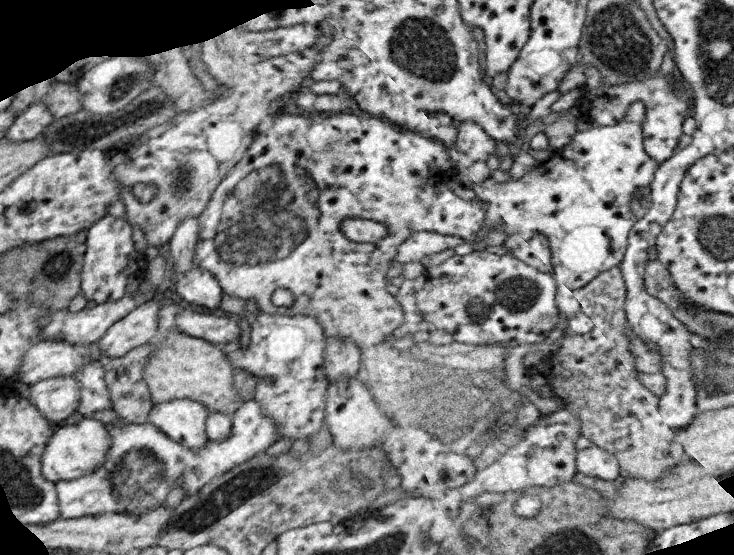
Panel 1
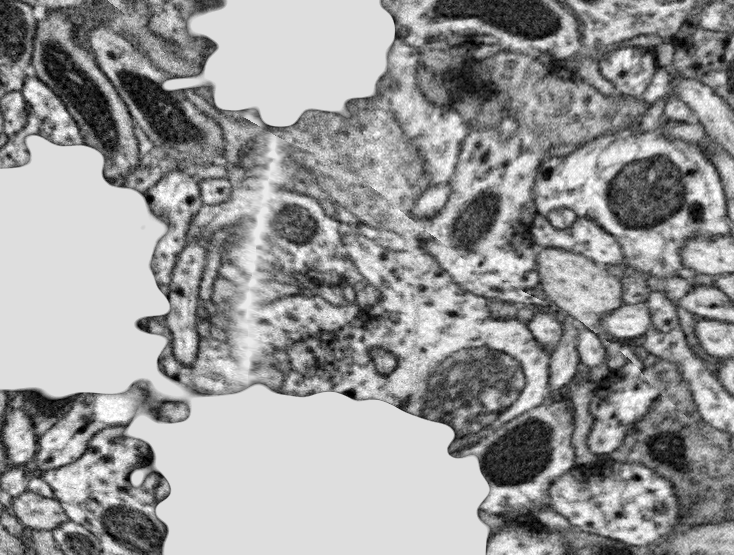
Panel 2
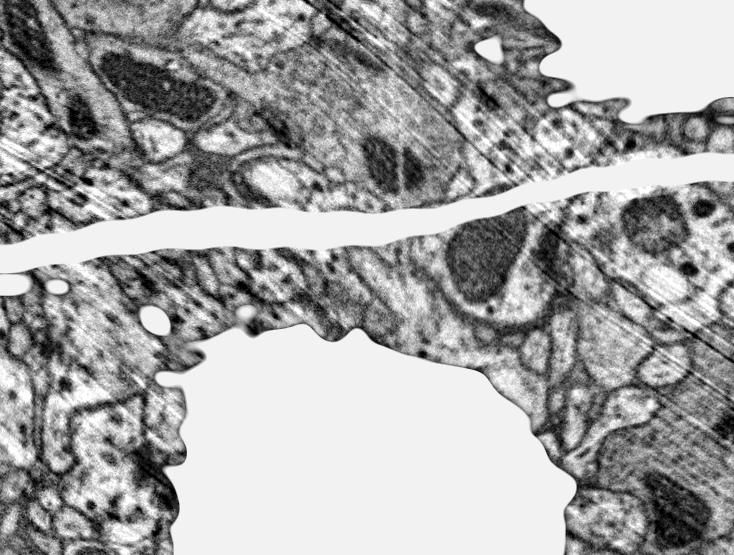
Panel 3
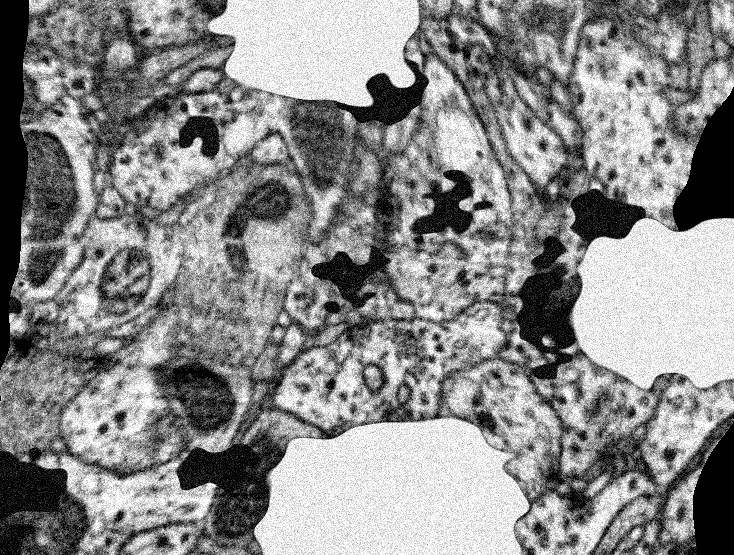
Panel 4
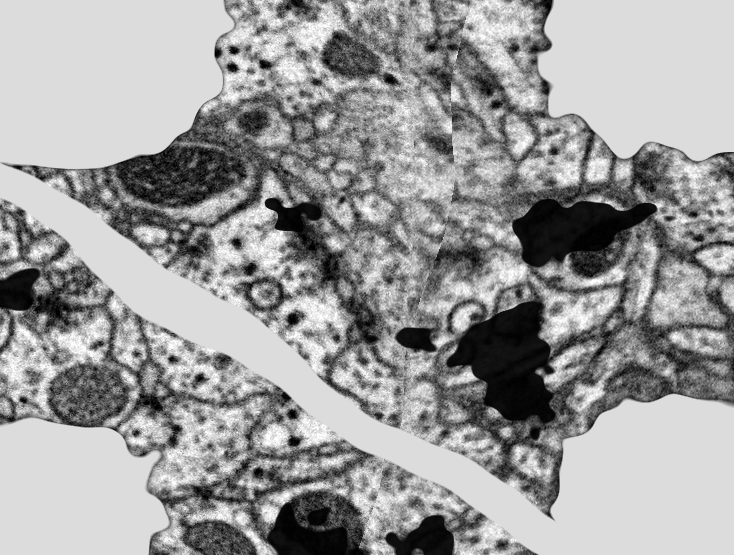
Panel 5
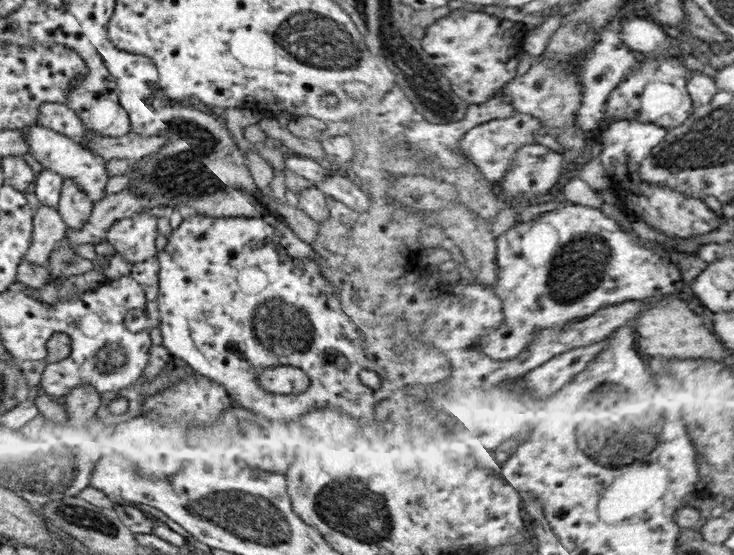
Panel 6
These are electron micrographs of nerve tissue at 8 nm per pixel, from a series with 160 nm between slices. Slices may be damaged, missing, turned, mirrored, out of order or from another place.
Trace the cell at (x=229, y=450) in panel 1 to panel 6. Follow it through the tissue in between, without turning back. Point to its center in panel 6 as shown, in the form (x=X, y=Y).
(x=625, y=144)

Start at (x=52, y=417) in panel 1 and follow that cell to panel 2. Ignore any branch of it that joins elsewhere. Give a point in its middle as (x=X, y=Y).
(x=706, y=302)

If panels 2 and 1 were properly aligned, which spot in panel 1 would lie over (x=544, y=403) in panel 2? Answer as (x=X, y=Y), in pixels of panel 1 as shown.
(x=181, y=240)

